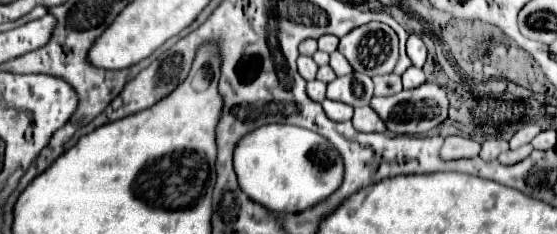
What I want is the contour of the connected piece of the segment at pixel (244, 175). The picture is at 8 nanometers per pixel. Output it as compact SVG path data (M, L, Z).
M263 125L243 141L239 141L235 155L235 173L239 187L269 211L301 213L325 201L343 181L343 159L339 151L319 133L295 125Z

